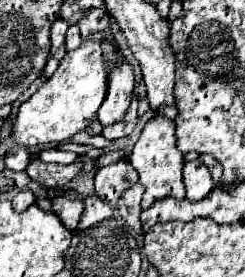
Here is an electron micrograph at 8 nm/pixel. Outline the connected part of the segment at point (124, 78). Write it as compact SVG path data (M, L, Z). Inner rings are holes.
M108 41L104 43L104 55L108 59L110 83L108 83L106 101L98 109L98 121L106 127L106 125L114 125L124 119L130 107L130 99L132 99L134 73L128 61L120 57L120 51L116 51Z

